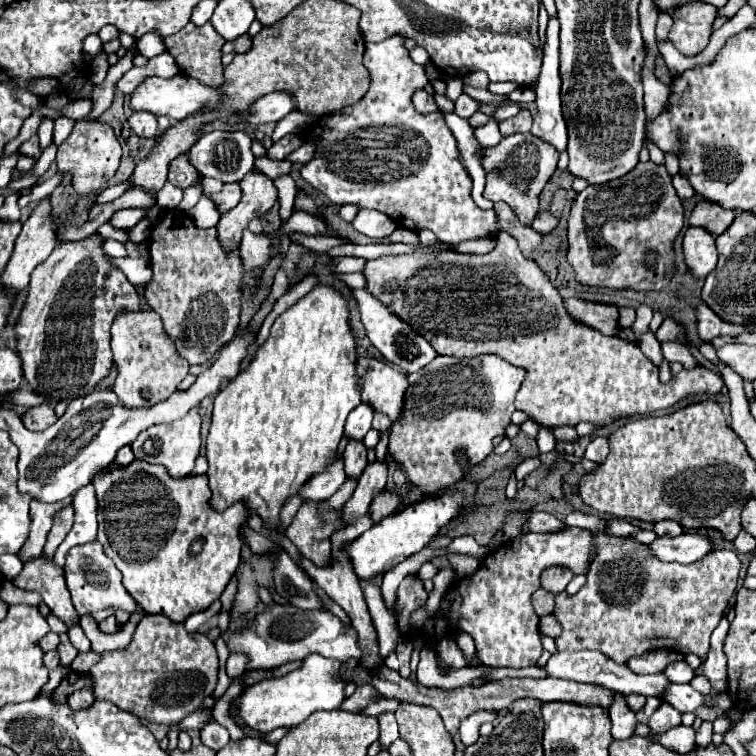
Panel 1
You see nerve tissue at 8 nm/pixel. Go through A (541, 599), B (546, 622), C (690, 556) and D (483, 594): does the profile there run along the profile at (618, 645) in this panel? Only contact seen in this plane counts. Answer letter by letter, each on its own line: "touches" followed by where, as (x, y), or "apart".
A: touches (553, 604)
B: touches (558, 623)
C: touches (676, 561)
D: touches (583, 529)

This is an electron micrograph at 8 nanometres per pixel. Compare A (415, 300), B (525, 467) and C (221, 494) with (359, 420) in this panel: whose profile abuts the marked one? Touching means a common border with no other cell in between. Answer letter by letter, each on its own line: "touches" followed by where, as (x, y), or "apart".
A: apart
B: apart
C: touches (348, 414)

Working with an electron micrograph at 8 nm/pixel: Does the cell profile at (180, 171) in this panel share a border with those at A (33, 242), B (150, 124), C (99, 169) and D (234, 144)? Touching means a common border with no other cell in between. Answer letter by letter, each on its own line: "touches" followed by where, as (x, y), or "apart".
A: apart
B: apart
C: apart
D: touches (193, 165)

